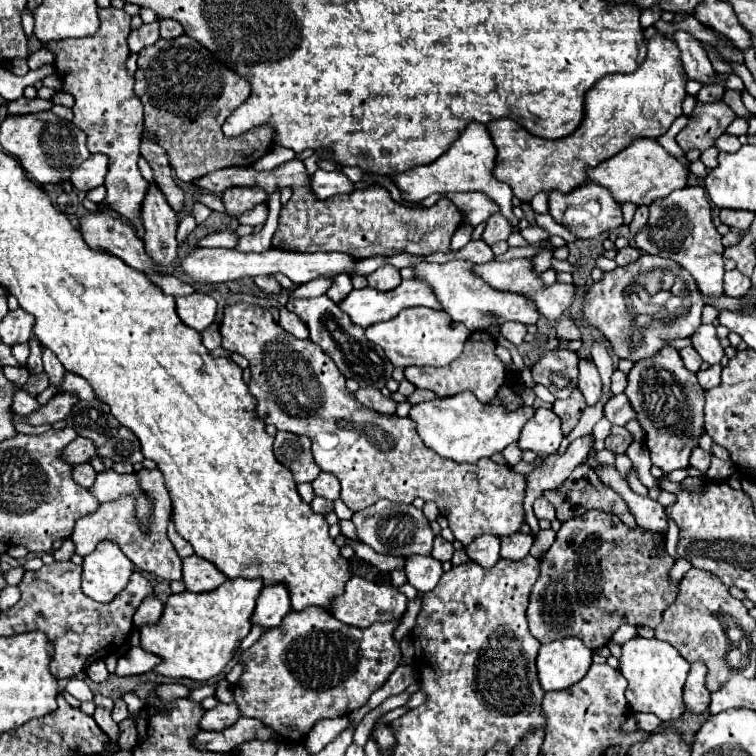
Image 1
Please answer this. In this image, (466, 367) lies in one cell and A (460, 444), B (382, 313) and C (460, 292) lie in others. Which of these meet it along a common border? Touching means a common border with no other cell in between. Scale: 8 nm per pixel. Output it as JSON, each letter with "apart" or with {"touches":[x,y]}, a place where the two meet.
{"A":{"touches":[465,391]},"B":"apart","C":{"touches":[479,330]}}

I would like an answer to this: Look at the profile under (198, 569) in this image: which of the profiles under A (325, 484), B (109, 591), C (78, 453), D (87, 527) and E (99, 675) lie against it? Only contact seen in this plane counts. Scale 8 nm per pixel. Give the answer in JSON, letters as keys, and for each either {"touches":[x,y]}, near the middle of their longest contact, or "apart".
{"A":"apart","B":"apart","C":"apart","D":{"touches":[181,569]},"E":"apart"}

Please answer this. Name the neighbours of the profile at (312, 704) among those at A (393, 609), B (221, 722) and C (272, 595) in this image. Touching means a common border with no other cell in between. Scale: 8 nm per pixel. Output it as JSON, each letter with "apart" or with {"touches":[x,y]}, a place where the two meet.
{"A":{"touches":[358,626]},"B":{"touches":[237,709]},"C":{"touches":[280,622]}}

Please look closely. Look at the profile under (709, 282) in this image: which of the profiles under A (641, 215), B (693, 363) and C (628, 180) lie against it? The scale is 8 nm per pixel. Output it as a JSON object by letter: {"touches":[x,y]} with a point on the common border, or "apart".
{"A":{"touches":[646,222]},"B":"apart","C":{"touches":[667,195]}}

